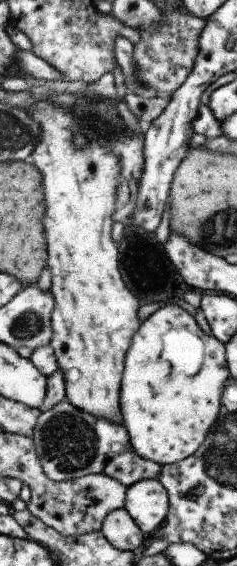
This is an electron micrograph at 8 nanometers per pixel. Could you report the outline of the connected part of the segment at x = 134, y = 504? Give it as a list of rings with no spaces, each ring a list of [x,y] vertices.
[[[145,479],[129,488],[127,510],[144,533],[154,534],[163,527],[171,508],[169,489],[159,479]]]

